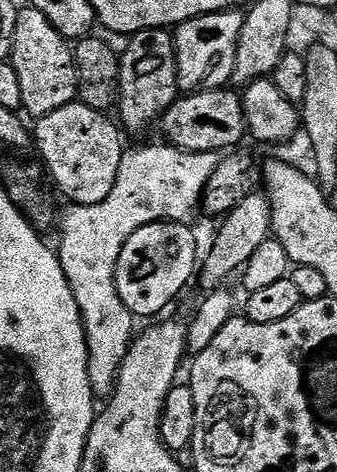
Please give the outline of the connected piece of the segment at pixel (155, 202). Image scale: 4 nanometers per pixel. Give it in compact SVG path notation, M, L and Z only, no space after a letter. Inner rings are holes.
M167 143L144 145L141 149L128 147L122 163L118 163L118 179L114 179L114 187L102 203L67 206L60 221L58 256L84 324L93 397L107 399L116 392L120 368L133 342L132 328L138 324L126 303L122 303L122 295L118 295L116 268L122 247L126 247L134 231L142 231L147 225L159 221L191 222L196 209L198 213L201 208L204 188L220 163L215 153L191 153Z

